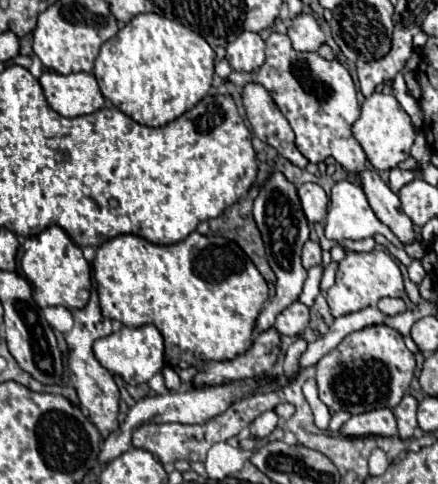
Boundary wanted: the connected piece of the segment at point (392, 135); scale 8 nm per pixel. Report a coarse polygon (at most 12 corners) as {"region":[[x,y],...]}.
{"region":[[374,92],[352,134],[376,170],[396,168],[416,138],[394,96]]}

